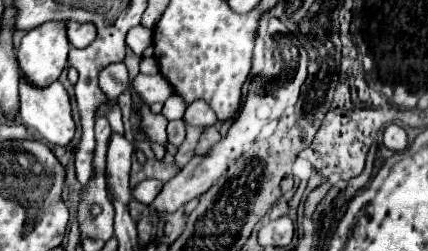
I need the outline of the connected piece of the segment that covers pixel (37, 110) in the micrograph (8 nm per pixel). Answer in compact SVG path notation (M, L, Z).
M20 73L20 117L26 123L26 127L40 133L46 141L54 145L68 145L74 137L74 121L72 121L72 109L66 89L60 81L48 85L48 87L34 87L22 73Z

